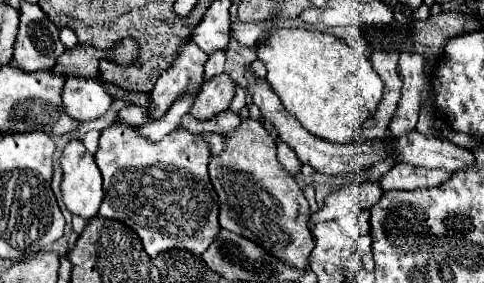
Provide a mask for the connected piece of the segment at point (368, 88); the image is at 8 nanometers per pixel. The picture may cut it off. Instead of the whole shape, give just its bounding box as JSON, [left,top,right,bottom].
[258,29,384,143]

